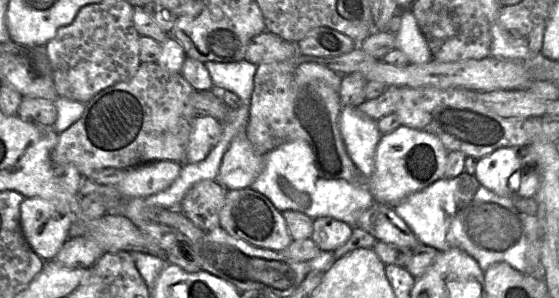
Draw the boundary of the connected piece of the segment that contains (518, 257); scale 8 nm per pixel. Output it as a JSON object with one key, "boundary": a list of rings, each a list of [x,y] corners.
{"boundary":[[[461,173],[455,178],[443,178],[437,180],[428,187],[415,192],[401,202],[395,205],[394,211],[396,214],[404,221],[404,223],[411,229],[411,231],[418,238],[420,244],[432,247],[438,251],[445,251],[451,248],[458,248],[465,251],[471,257],[473,257],[479,264],[482,271],[485,271],[491,265],[498,262],[506,262],[515,270],[524,274],[533,274],[533,269],[540,265],[540,248],[541,248],[541,228],[536,216],[537,204],[532,198],[520,198],[518,196],[499,196],[494,192],[488,190],[483,185],[481,185],[478,180],[467,173]]]}

